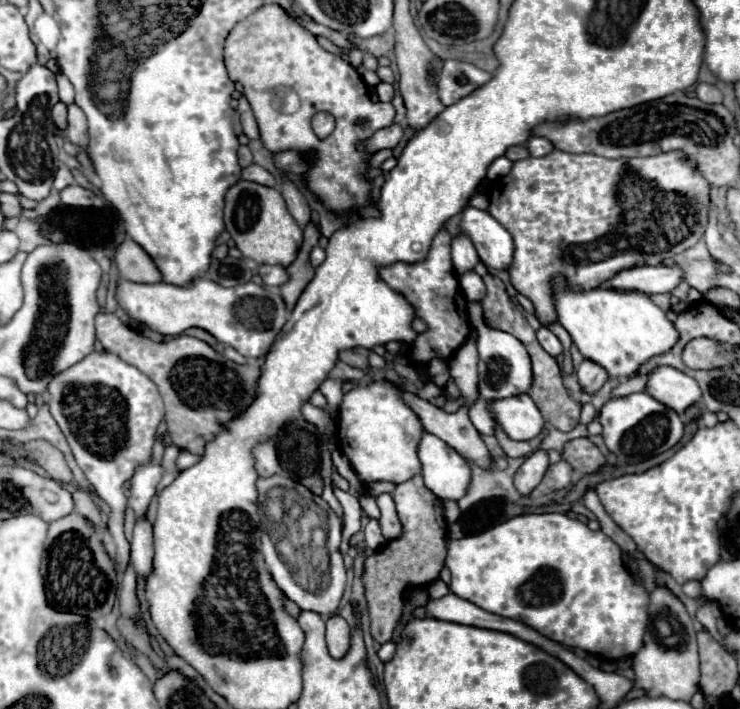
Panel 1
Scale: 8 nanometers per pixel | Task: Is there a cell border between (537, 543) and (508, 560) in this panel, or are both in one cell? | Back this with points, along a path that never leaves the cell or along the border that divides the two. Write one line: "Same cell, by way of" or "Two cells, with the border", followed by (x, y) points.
Same cell, by way of (522, 549)

